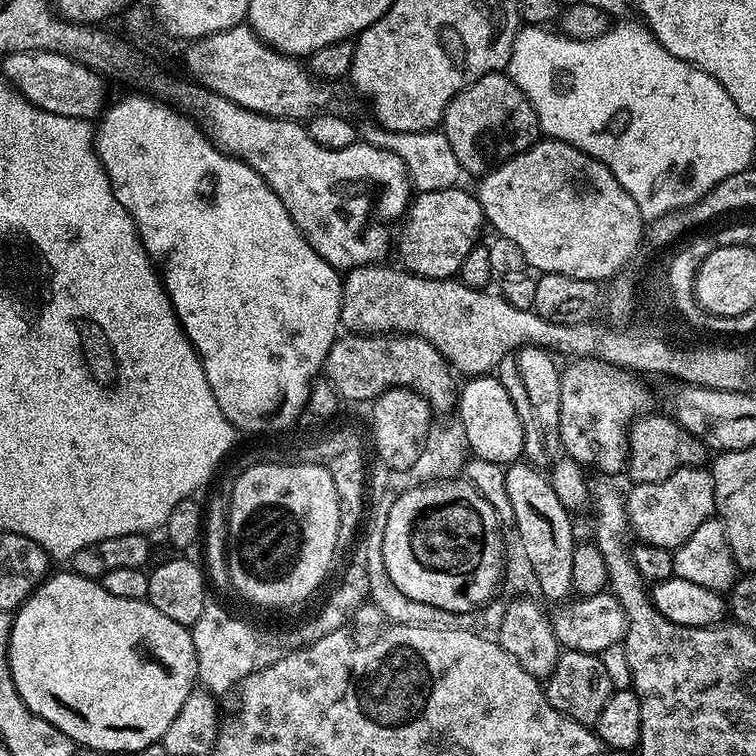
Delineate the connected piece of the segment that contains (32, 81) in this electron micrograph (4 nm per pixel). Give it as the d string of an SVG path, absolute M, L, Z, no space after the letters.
M9 52L3 57L3 79L34 106L50 114L95 121L106 107L105 77L56 52Z

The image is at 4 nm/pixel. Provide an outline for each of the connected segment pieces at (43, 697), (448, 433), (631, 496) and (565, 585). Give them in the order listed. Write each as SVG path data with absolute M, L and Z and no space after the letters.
M65 570L55 576L49 575L24 599L24 603L16 609L12 618L12 629L8 635L8 669L12 675L14 686L20 695L20 701L38 718L46 718L50 726L62 730L72 739L73 745L81 748L93 748L101 754L108 752L128 752L135 754L138 750L149 748L151 744L159 744L166 734L166 726L174 722L178 710L182 708L182 702L193 691L196 680L196 662L194 643L191 641L190 631L185 625L174 622L174 618L166 618L162 610L154 610L147 599L131 600L130 598L117 598L110 594L110 590L104 588L103 583L80 576L71 570Z
M458 418L446 421L444 424L434 424L429 430L422 453L418 456L414 466L392 469L388 464L373 463L368 474L368 509L367 519L379 514L388 516L390 504L406 490L418 485L432 483L434 480L457 479L468 460L466 434Z
M704 466L679 468L664 480L633 483L631 487L627 489L624 508L628 512L628 527L642 544L675 550L702 522L713 519L716 510L712 473Z
M517 461L506 469L506 494L509 495L513 527L520 534L527 557L532 566L535 585L540 588L543 599L550 599L561 603L565 601L572 592L571 559L576 541L572 536L572 516L563 504L552 486L551 479L539 468L525 461Z

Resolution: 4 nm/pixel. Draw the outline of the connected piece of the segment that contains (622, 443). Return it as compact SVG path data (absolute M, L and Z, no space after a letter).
M573 359L572 364L567 369L566 367L560 373L560 434L558 437L559 447L564 447L562 450L563 455L568 457L581 466L588 466L588 464L593 464L596 468L601 468L601 473L612 474L608 472L620 472L625 471L627 462L628 462L628 430L633 420L637 416L641 415L645 411L644 408L648 404L648 392L639 384L637 377L632 374L625 374L621 369L617 368L613 364L606 364L597 359Z

